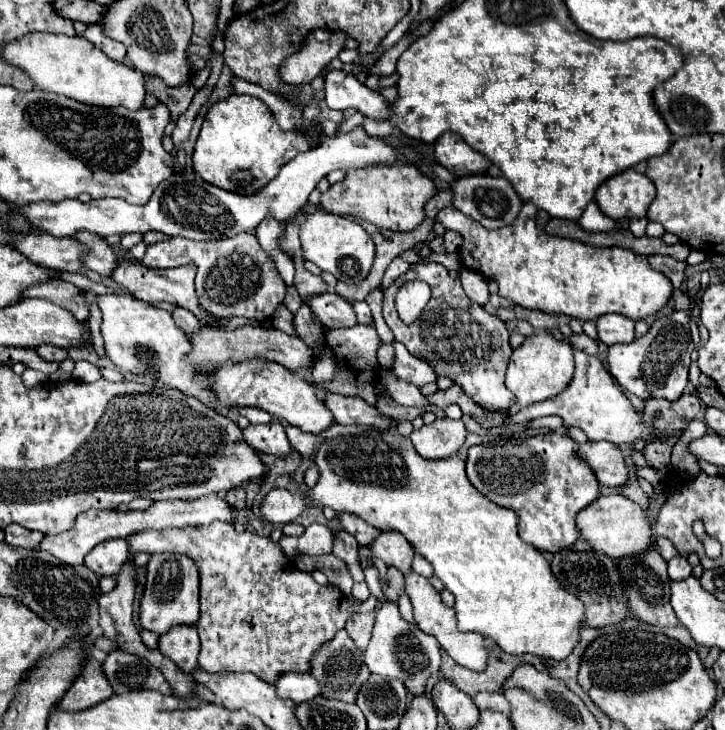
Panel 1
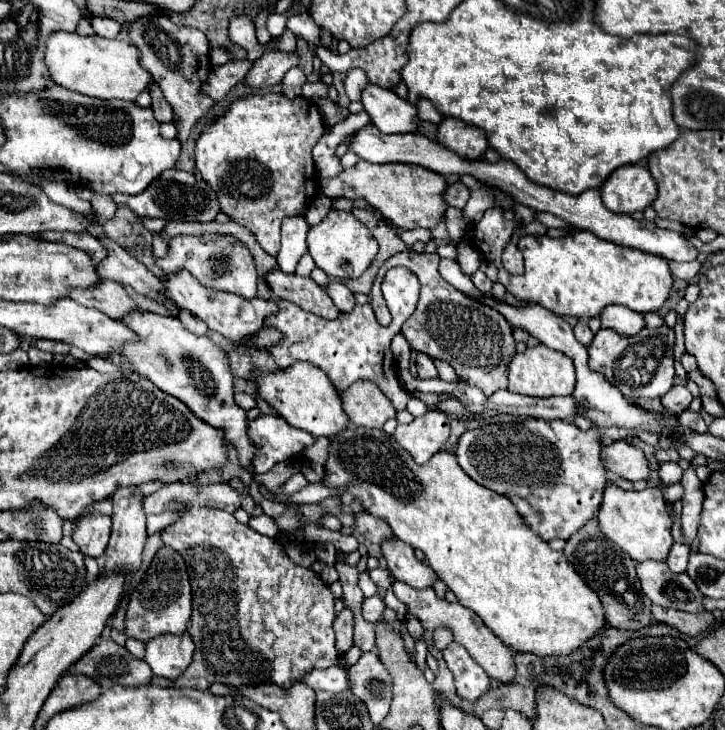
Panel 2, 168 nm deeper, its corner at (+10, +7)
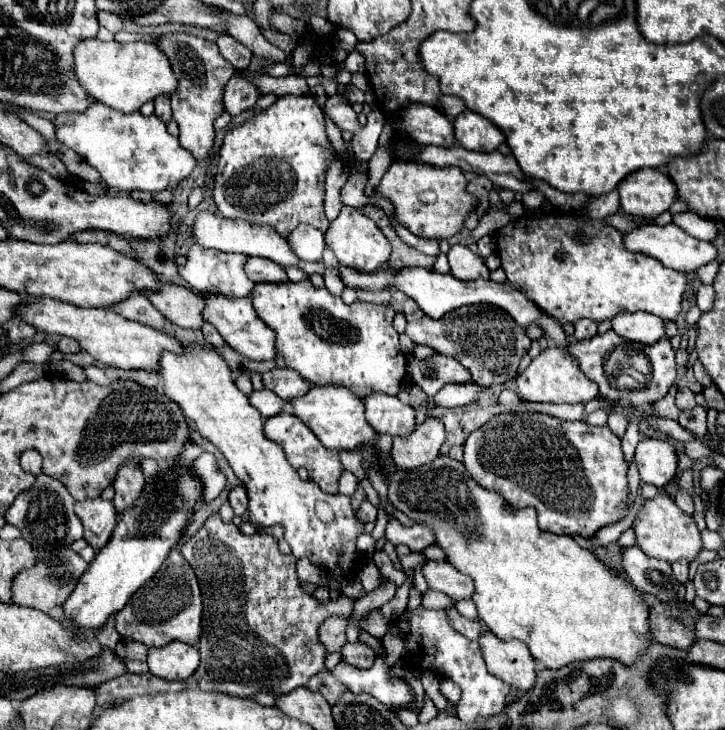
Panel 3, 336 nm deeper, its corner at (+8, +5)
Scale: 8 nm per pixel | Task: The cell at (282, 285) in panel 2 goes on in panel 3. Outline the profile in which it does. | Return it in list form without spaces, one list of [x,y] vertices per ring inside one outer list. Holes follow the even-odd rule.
[[[250,258],[246,264],[246,274],[250,280],[254,282],[288,282],[288,276],[284,272],[284,268],[272,260],[264,260],[264,258]]]

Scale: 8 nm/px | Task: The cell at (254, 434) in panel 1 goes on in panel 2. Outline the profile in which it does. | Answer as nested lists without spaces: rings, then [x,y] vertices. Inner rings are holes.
[[[260,414],[248,426],[248,436],[260,448],[254,458],[256,474],[268,472],[272,466],[288,460],[306,460],[304,452],[314,444],[314,436],[310,432],[302,432],[300,428],[292,428],[282,416]]]

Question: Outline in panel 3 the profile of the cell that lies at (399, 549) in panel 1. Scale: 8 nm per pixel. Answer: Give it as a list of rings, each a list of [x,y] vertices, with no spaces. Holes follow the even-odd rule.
[[[428,560],[428,562],[424,562],[420,566],[420,570],[422,570],[422,576],[426,578],[428,590],[444,592],[452,600],[470,598],[472,592],[474,592],[472,580],[468,576],[460,574],[448,562],[432,562],[432,560]]]

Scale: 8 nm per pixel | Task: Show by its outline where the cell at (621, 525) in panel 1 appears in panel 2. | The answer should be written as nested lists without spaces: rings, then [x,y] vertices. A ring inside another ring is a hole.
[[[608,484],[604,492],[602,506],[598,510],[598,520],[602,526],[602,534],[606,534],[618,548],[626,550],[632,560],[646,562],[646,560],[666,560],[672,548],[670,536],[670,514],[666,500],[660,488],[646,488],[640,492],[624,492],[616,484]]]

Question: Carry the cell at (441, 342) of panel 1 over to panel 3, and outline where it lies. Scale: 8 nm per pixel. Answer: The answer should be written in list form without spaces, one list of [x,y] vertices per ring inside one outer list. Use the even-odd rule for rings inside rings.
[[[402,292],[392,294],[390,306],[394,308],[394,312],[402,312],[406,316],[406,336],[414,344],[430,346],[438,354],[460,360],[460,364],[470,370],[472,382],[478,386],[506,384],[508,380],[516,378],[520,358],[524,356],[524,352],[530,350],[526,330],[520,328],[504,310],[496,306],[464,306],[448,312],[448,316],[442,316],[440,320],[434,320],[420,312],[420,306]]]

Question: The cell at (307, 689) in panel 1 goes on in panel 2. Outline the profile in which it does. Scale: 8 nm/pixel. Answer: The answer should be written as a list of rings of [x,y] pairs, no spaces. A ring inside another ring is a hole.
[[[332,666],[326,670],[312,670],[310,674],[306,674],[306,678],[302,678],[302,682],[306,682],[316,692],[320,692],[320,690],[342,692],[342,690],[350,688],[348,672],[342,666]]]

